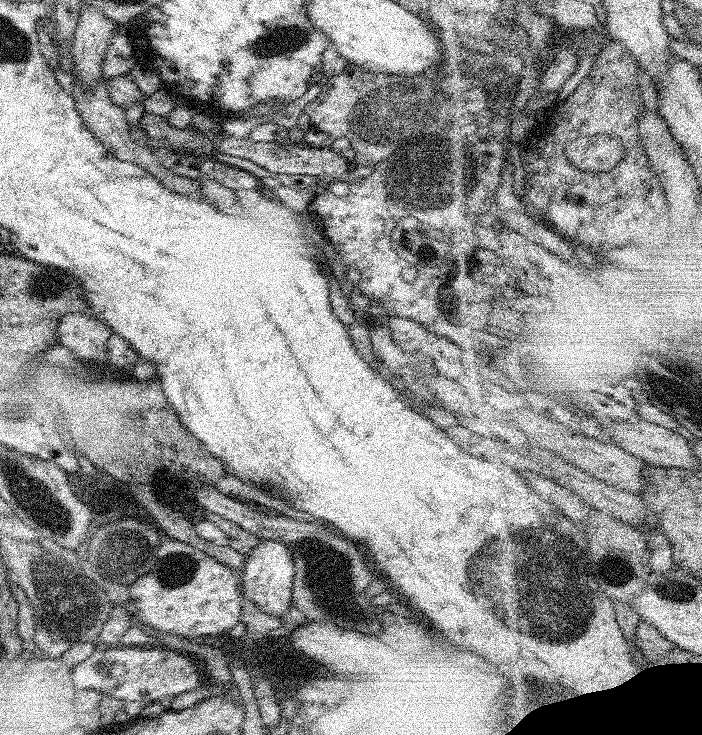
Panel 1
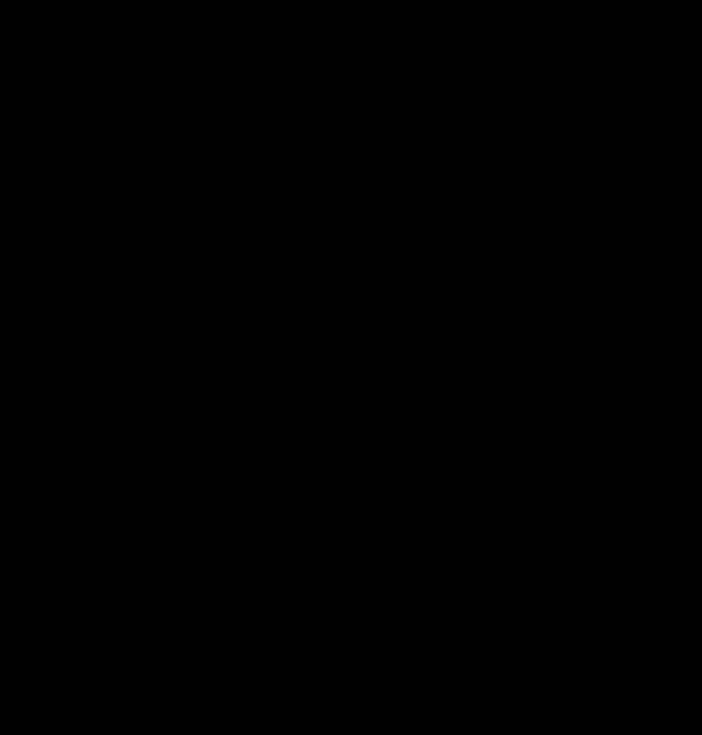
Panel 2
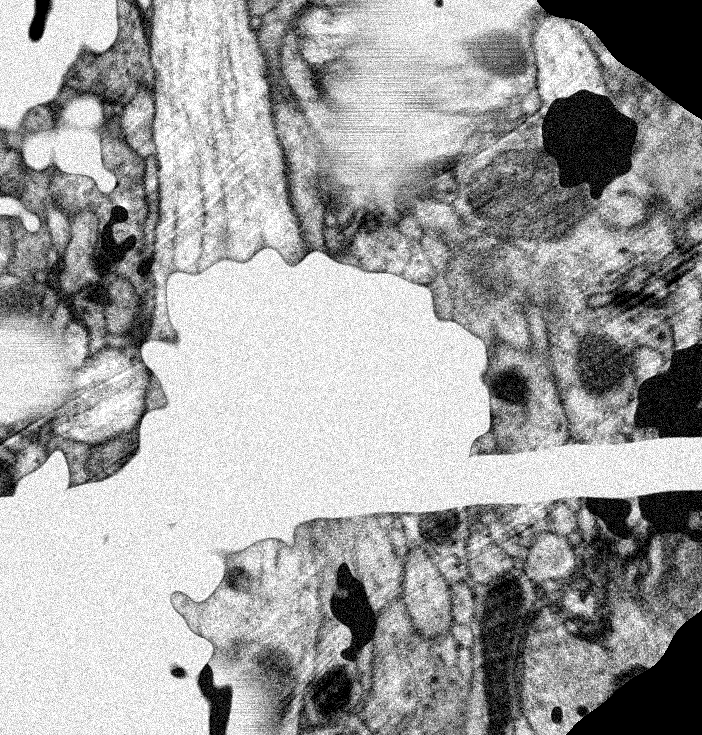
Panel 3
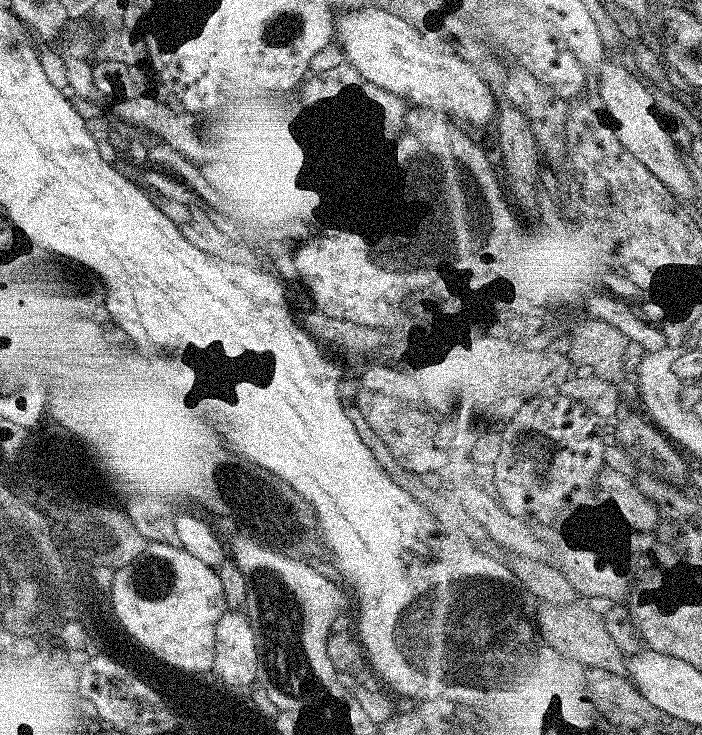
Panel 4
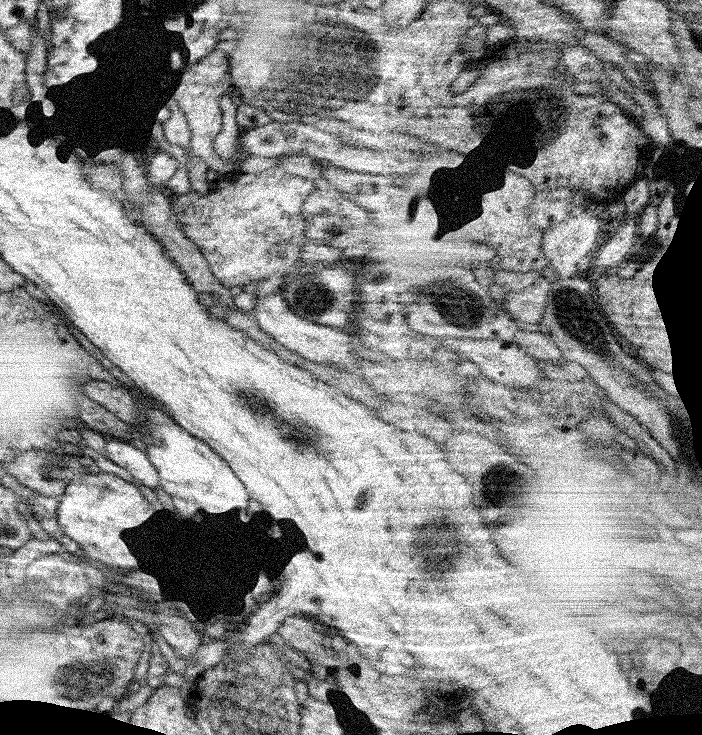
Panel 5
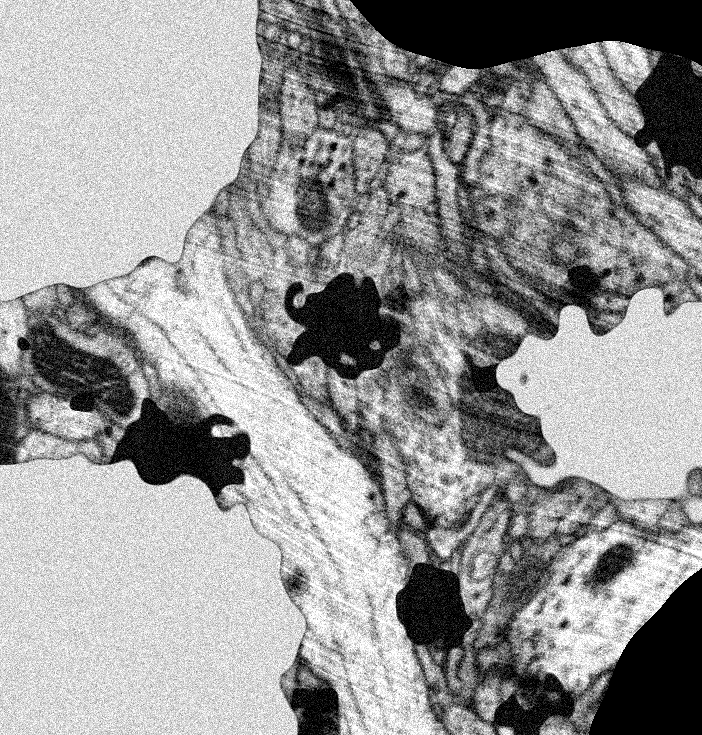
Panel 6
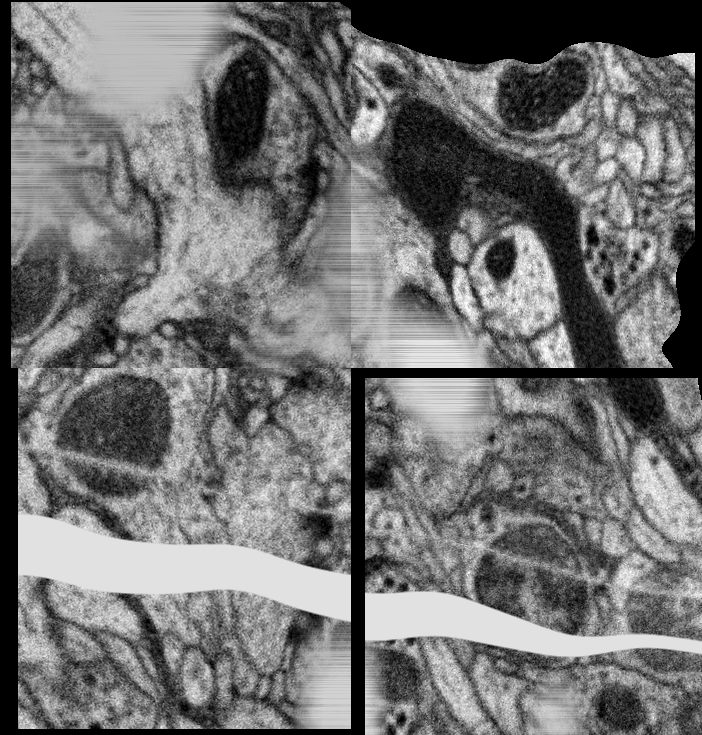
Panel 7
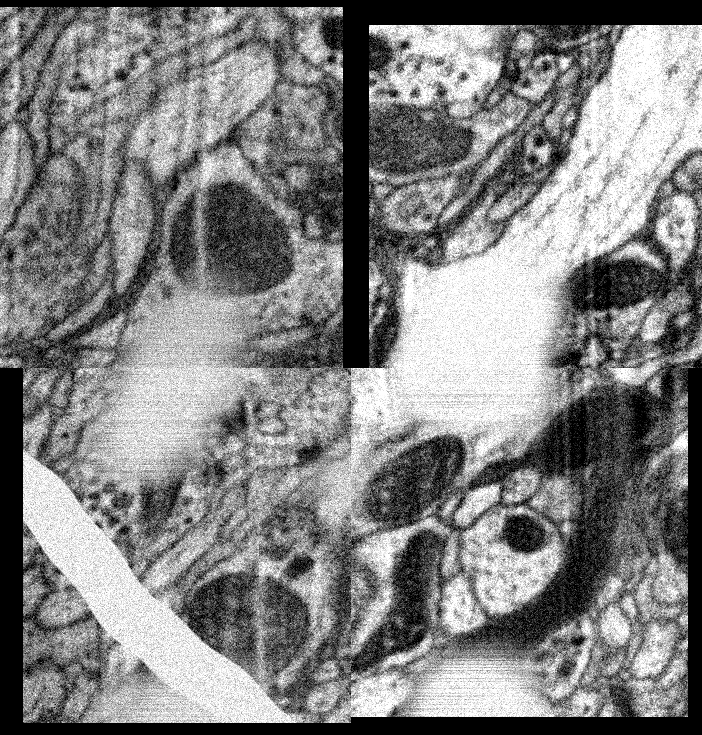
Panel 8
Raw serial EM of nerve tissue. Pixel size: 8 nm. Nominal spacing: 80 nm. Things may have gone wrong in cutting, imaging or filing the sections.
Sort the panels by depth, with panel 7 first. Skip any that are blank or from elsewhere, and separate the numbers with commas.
7, 8, 4, 6, 1, 3, 5

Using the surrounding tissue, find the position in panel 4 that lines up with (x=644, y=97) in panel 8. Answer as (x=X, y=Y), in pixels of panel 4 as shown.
(x=15, y=120)

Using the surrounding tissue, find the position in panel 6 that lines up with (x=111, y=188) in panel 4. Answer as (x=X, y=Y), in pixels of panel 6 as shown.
(x=414, y=699)

